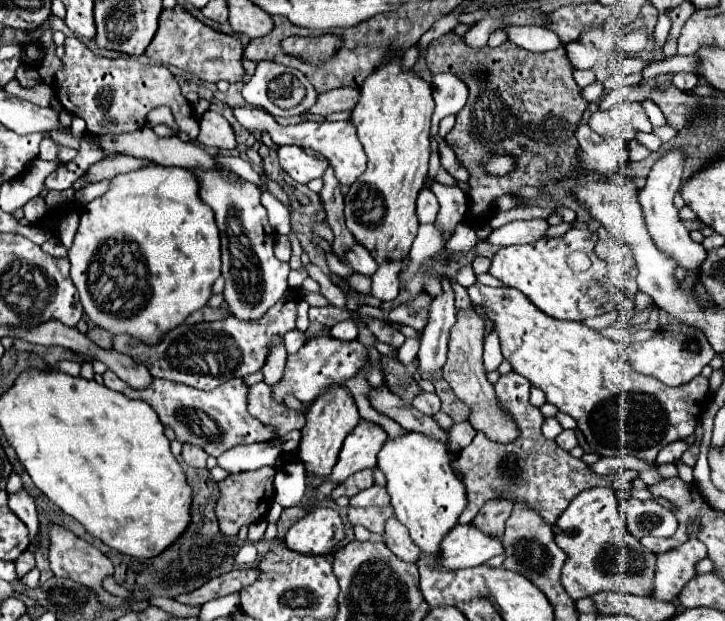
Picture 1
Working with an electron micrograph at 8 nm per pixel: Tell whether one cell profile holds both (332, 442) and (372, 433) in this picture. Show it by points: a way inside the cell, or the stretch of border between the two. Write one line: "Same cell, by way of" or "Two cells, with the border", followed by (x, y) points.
Two cells, with the border (308, 474), (315, 477), (328, 477), (332, 473), (346, 436), (356, 428), (361, 418)

